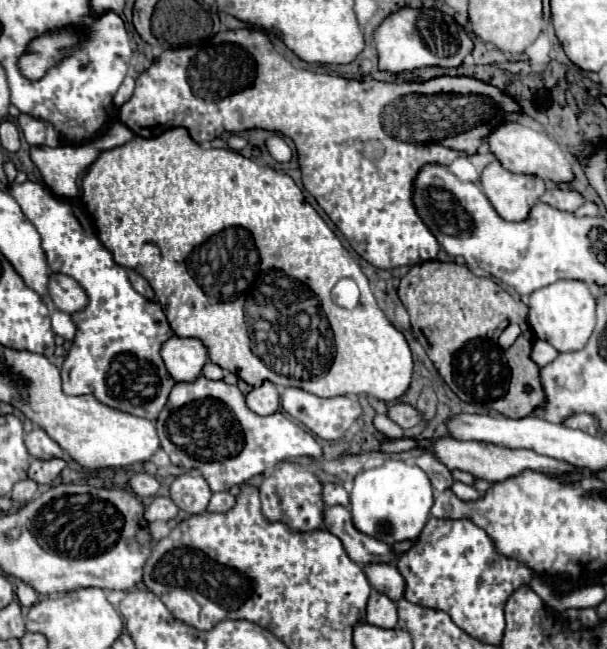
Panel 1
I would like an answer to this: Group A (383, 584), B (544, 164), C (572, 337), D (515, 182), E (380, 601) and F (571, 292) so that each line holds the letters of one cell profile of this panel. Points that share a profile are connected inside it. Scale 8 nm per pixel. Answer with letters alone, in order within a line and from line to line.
A
B
C F
D
E

